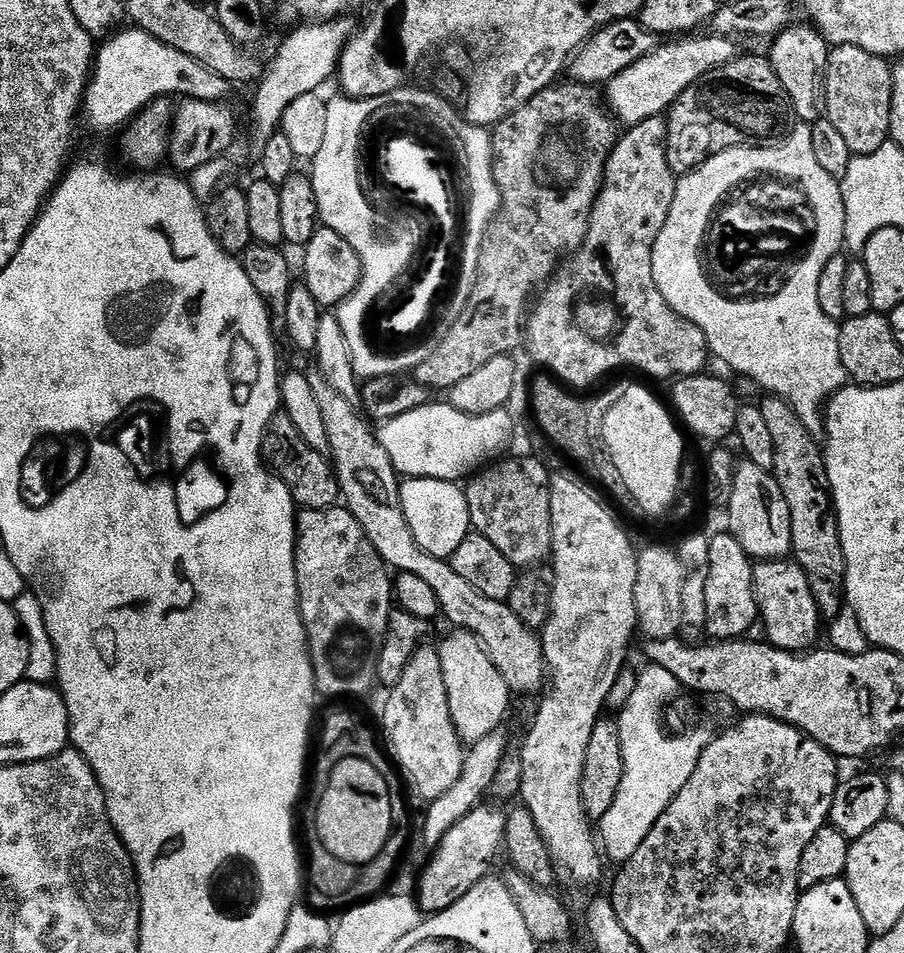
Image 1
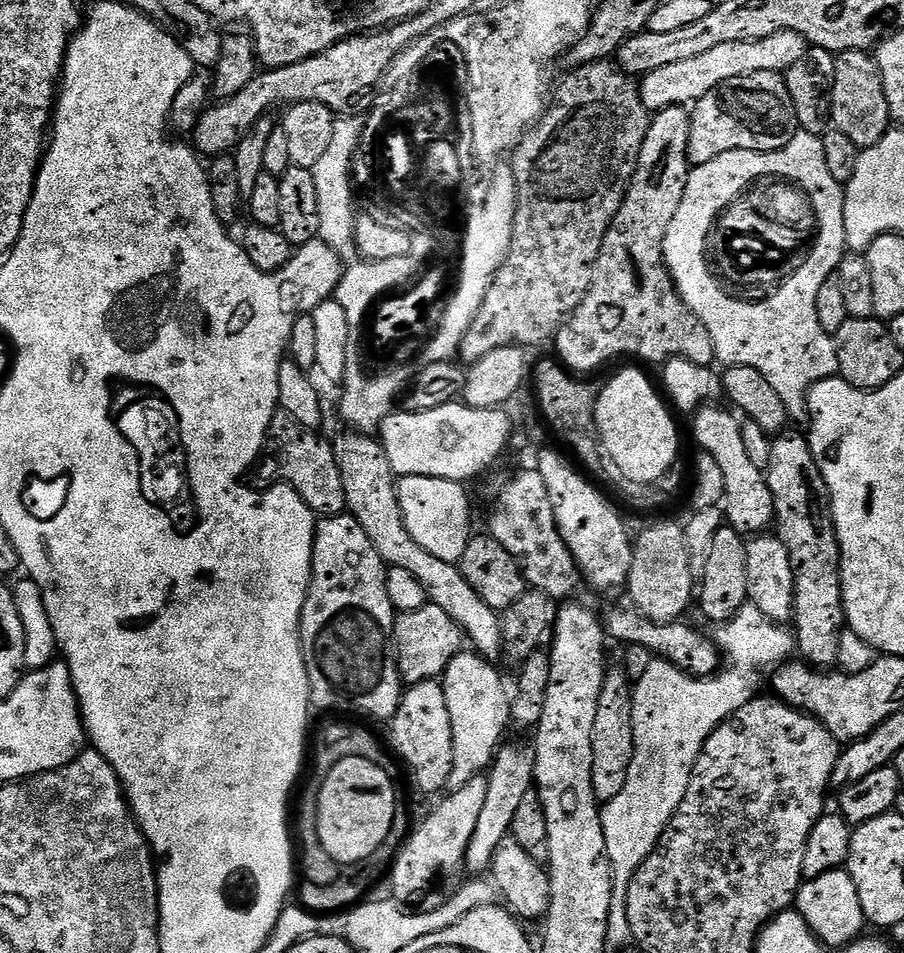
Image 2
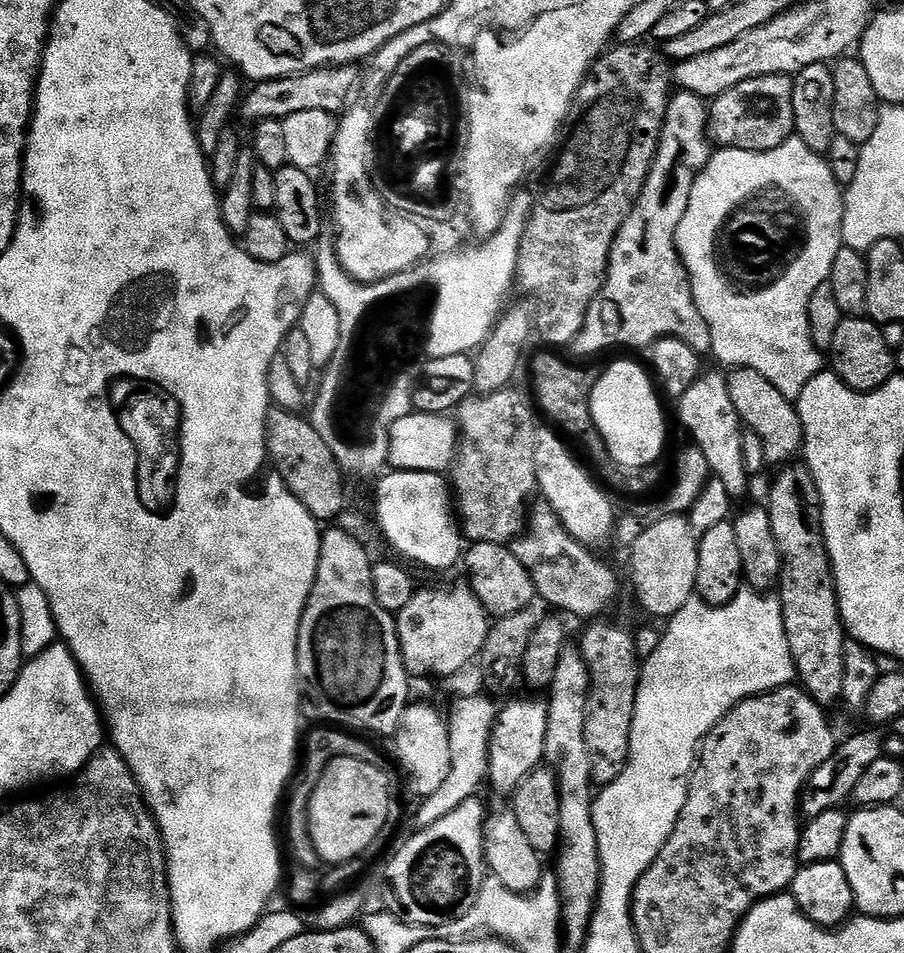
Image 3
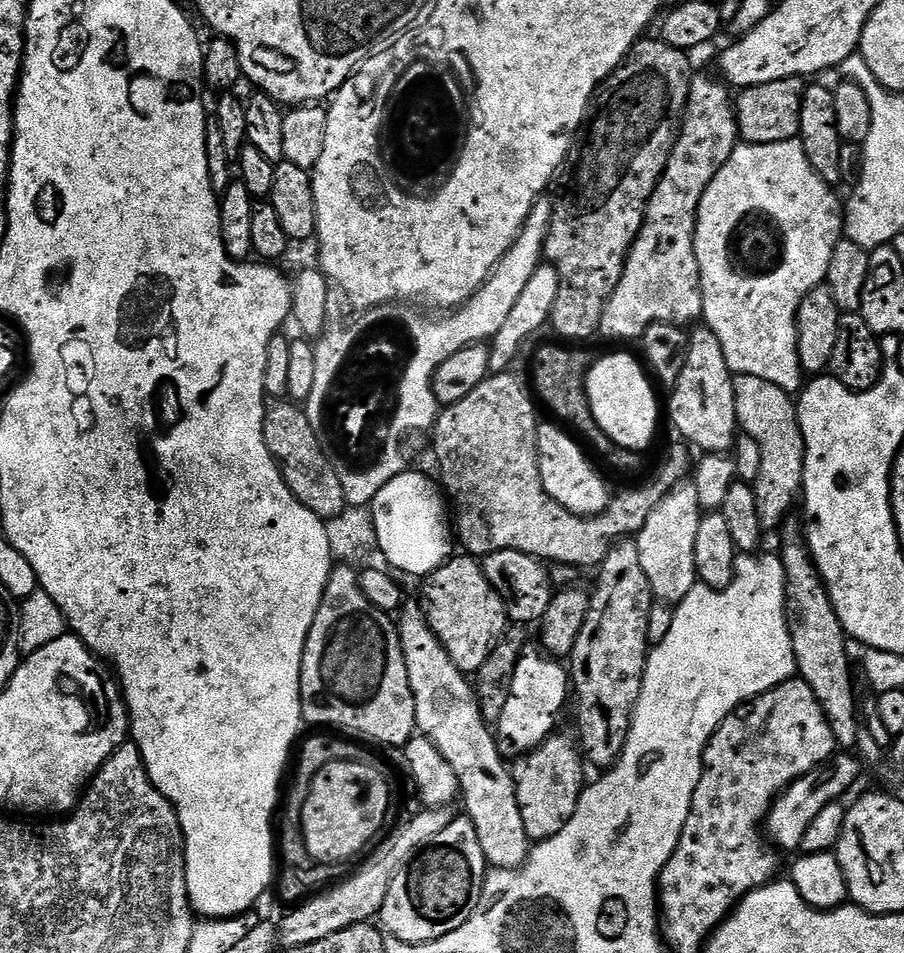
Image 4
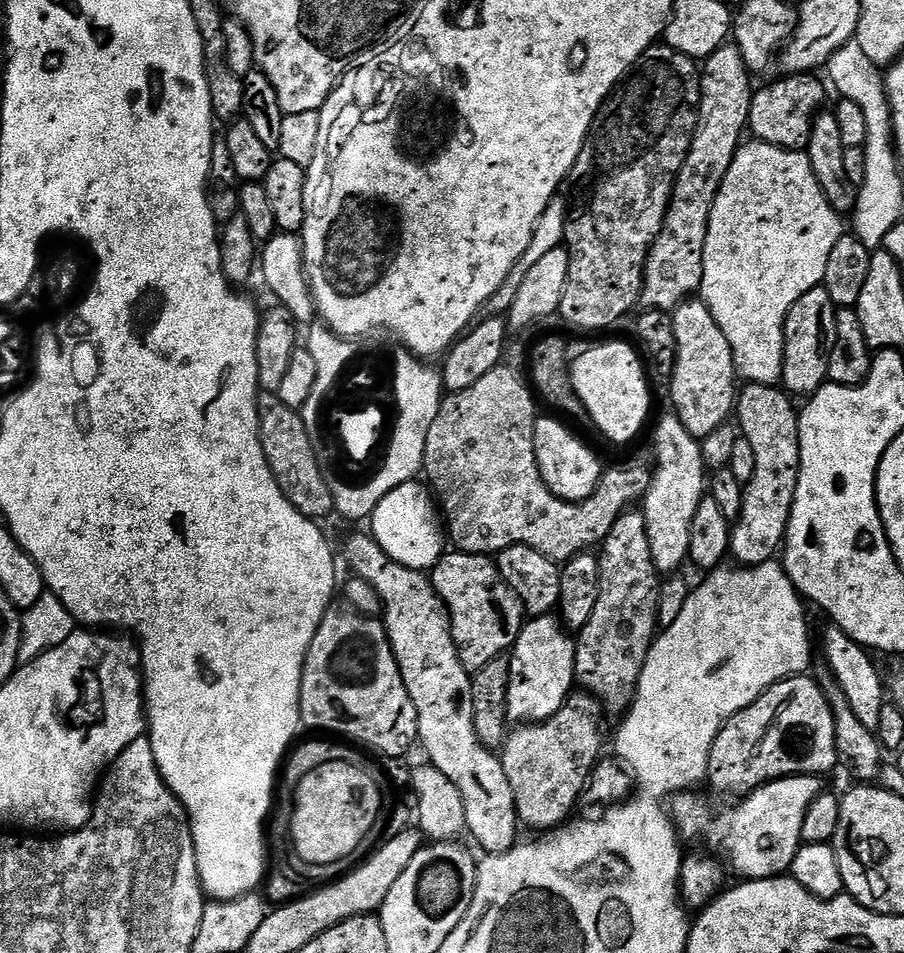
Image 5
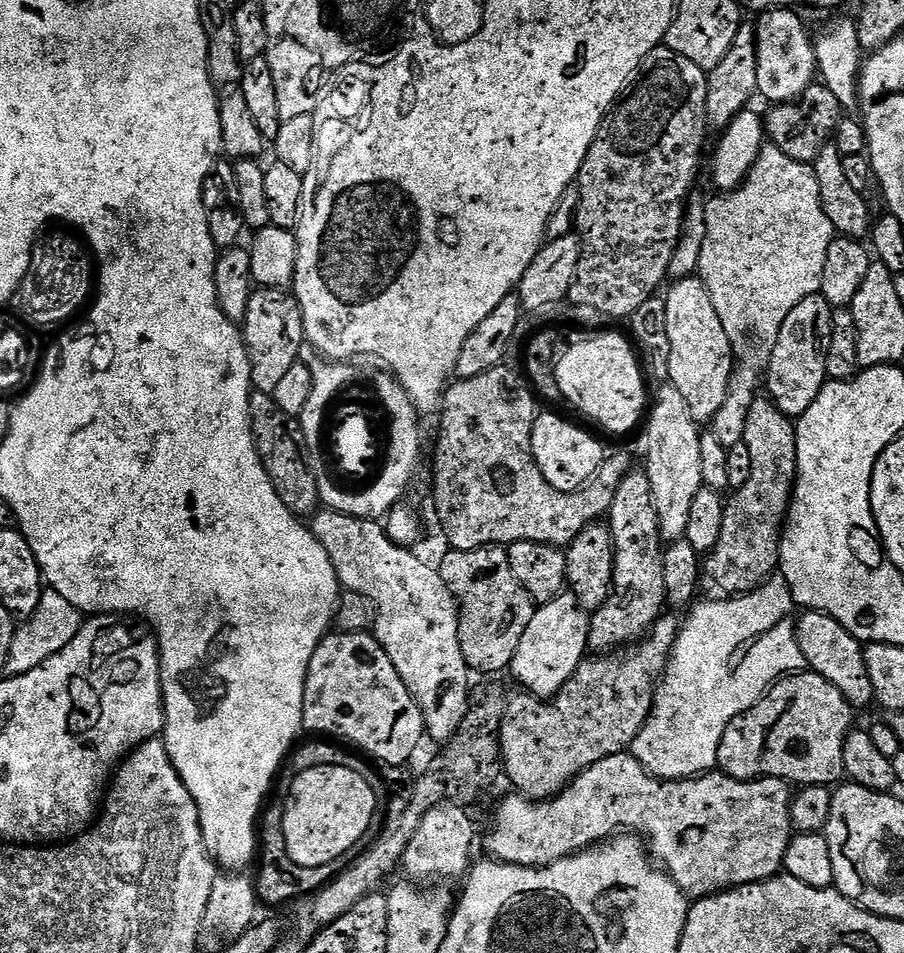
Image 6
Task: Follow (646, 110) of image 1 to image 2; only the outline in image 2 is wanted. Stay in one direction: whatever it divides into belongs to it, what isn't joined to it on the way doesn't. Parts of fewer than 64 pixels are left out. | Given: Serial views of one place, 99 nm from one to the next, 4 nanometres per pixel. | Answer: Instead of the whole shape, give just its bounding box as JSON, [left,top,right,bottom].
[639,32,806,113]

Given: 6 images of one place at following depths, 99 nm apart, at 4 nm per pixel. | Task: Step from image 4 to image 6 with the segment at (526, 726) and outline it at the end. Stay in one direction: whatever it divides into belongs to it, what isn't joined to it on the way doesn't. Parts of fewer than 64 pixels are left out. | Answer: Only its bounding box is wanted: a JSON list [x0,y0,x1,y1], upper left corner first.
[510,590,589,698]

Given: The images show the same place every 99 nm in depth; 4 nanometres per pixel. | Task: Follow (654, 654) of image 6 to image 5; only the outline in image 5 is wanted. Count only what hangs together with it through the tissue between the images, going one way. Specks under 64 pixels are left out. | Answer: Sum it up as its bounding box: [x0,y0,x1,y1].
[499,690,604,834]

